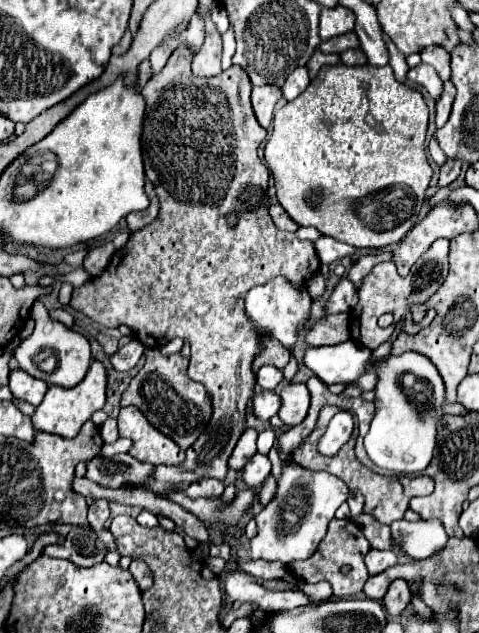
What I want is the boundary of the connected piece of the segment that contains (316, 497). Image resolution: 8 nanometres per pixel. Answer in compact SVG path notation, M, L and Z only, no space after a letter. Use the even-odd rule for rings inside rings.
M283 461L283 475L277 481L277 493L255 517L259 533L251 539L251 559L281 561L283 565L309 559L323 541L327 525L335 517L339 505L347 499L347 493L349 487L339 477Z

